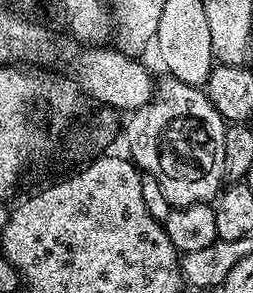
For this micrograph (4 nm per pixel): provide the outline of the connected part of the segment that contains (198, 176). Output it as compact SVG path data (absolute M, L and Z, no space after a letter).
M169 76L159 77L156 82L154 97L151 98L148 104L141 106L139 110L133 111L127 118L130 118L126 122L126 146L130 149L130 151L128 151L128 157L130 161L138 167L139 171L152 175L152 177L160 183L160 188L163 190L164 196L168 196L171 207L191 206L192 204L200 204L201 202L213 203L224 186L226 169L222 161L224 160L224 132L226 131L228 123L226 119L220 116L220 112L216 112L216 108L208 100L205 89L189 86Z

